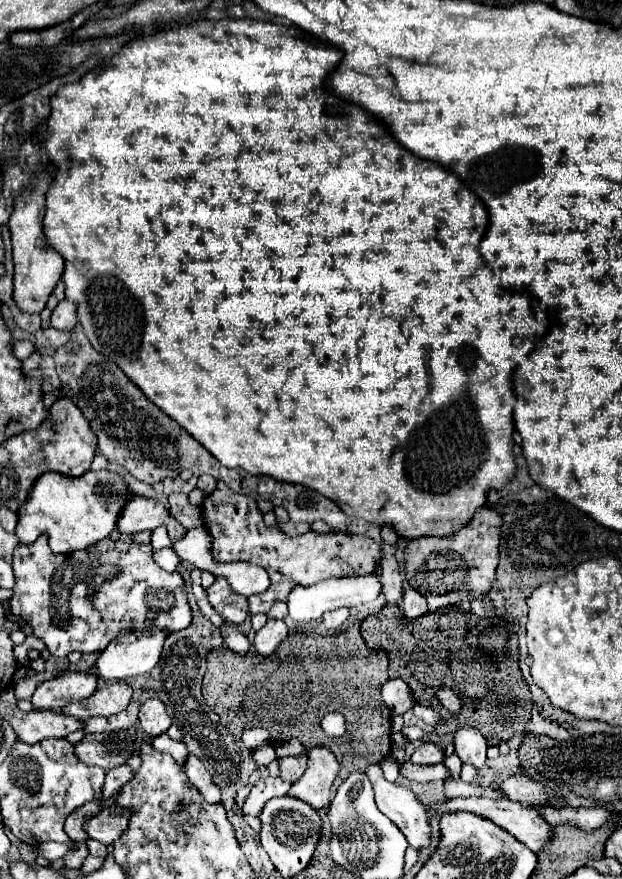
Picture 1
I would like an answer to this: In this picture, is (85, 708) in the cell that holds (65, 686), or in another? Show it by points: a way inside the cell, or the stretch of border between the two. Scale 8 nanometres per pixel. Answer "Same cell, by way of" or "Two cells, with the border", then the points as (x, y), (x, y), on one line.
Two cells, with the border (63, 711), (64, 707), (67, 707), (70, 703), (90, 697), (101, 684)

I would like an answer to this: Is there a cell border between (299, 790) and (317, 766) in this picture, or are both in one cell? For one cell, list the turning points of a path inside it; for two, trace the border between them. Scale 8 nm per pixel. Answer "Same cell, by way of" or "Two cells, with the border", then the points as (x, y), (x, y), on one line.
Same cell, by way of (309, 778)

